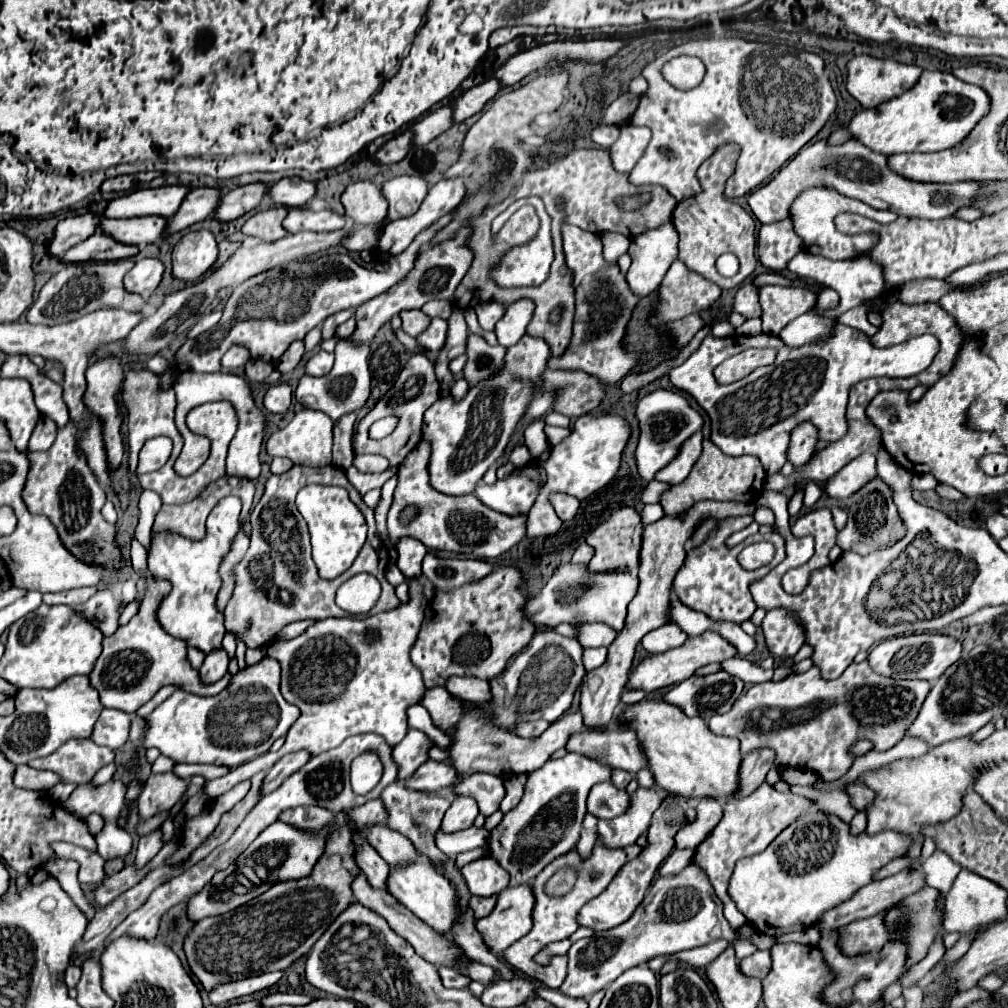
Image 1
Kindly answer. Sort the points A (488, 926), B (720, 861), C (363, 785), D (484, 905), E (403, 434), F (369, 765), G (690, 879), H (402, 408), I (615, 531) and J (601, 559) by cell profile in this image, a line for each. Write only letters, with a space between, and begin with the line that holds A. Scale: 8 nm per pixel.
A
B
C F
D
E H
G
I J

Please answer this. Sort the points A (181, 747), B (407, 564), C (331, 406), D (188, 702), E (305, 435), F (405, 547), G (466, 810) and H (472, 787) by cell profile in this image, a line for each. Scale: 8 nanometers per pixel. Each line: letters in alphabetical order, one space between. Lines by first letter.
A D
B F
C
E
G
H

